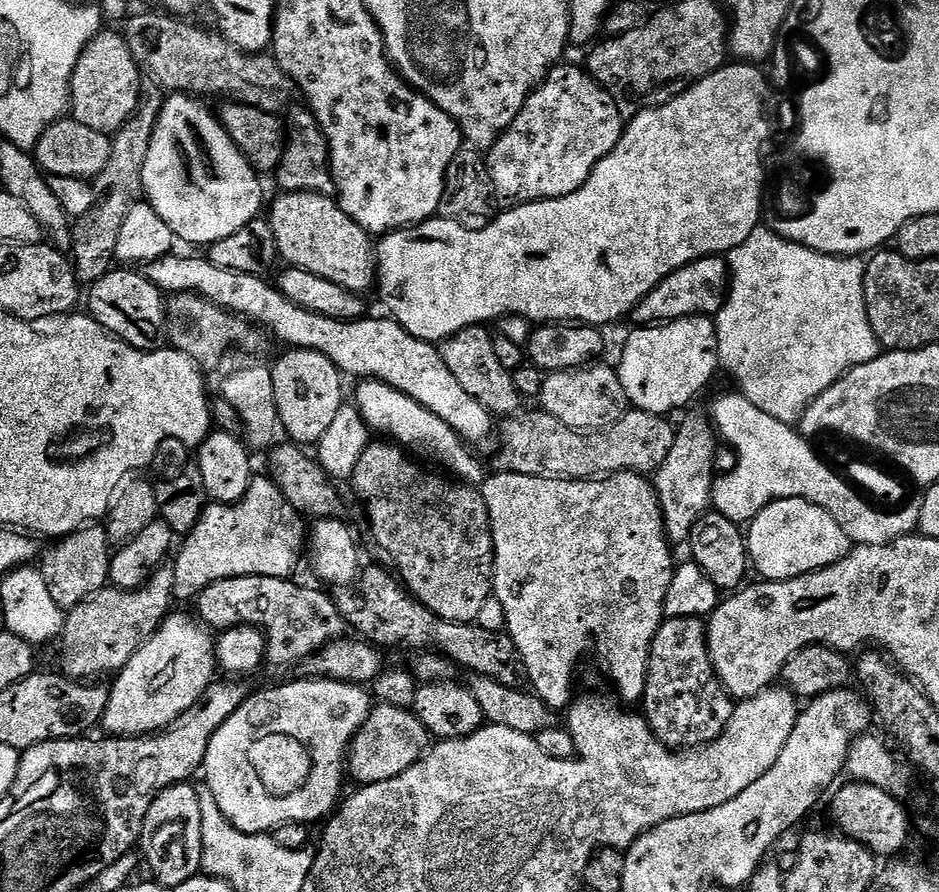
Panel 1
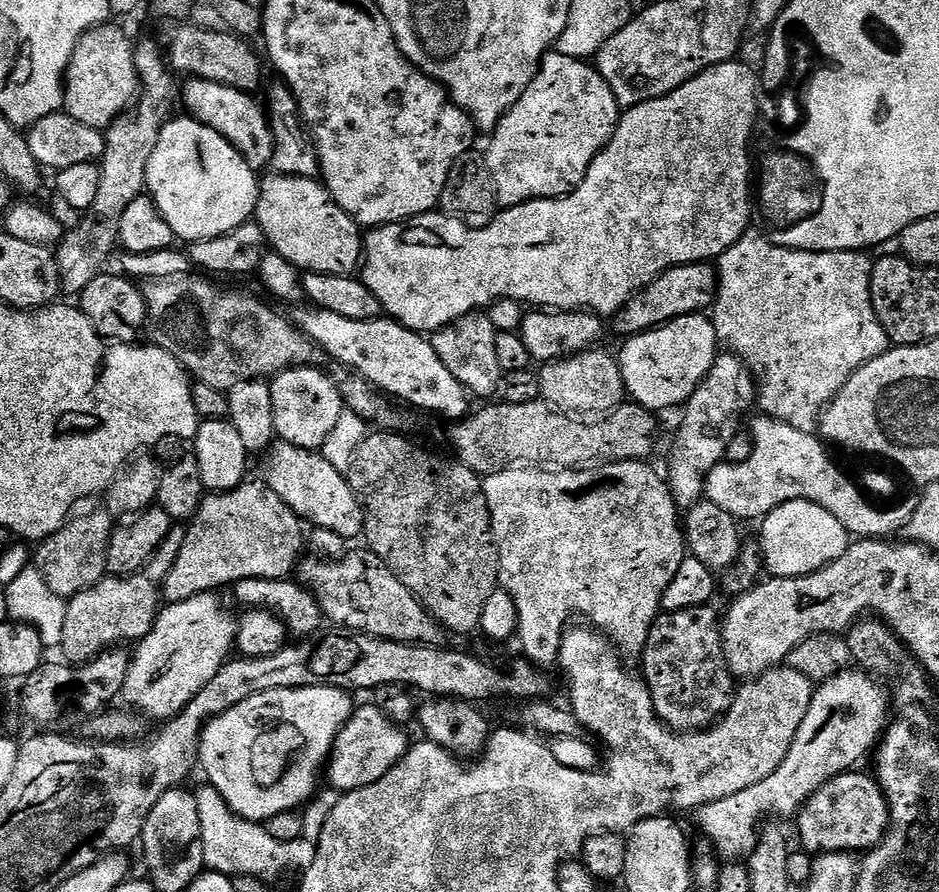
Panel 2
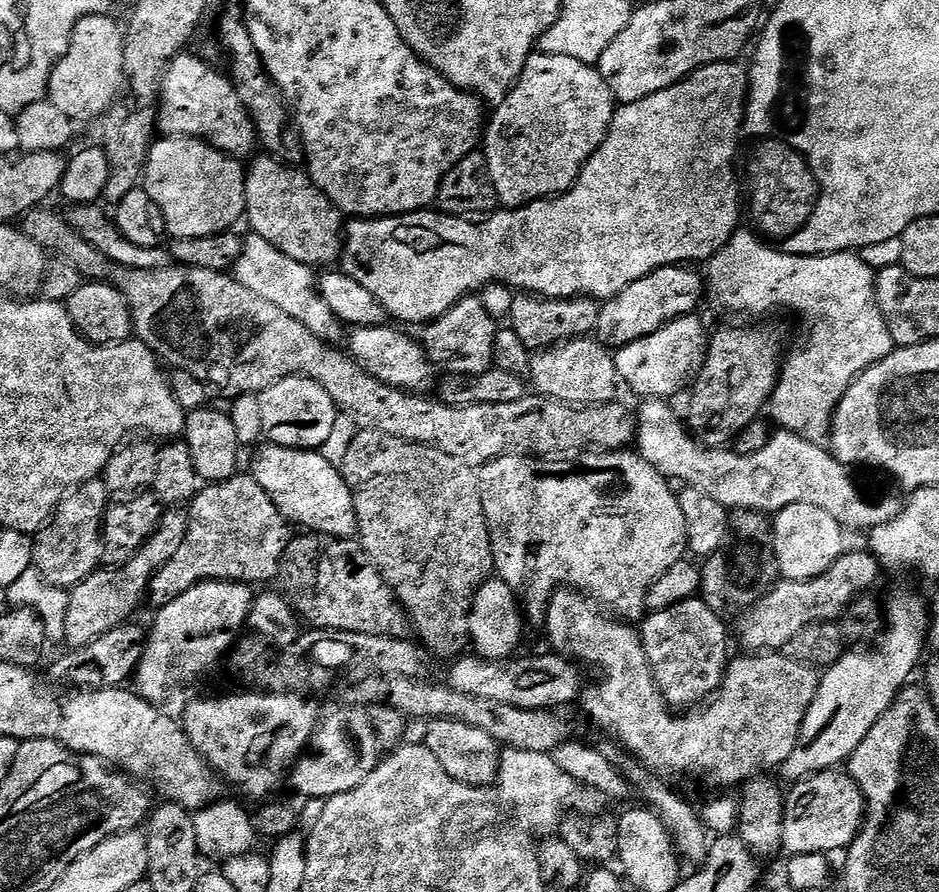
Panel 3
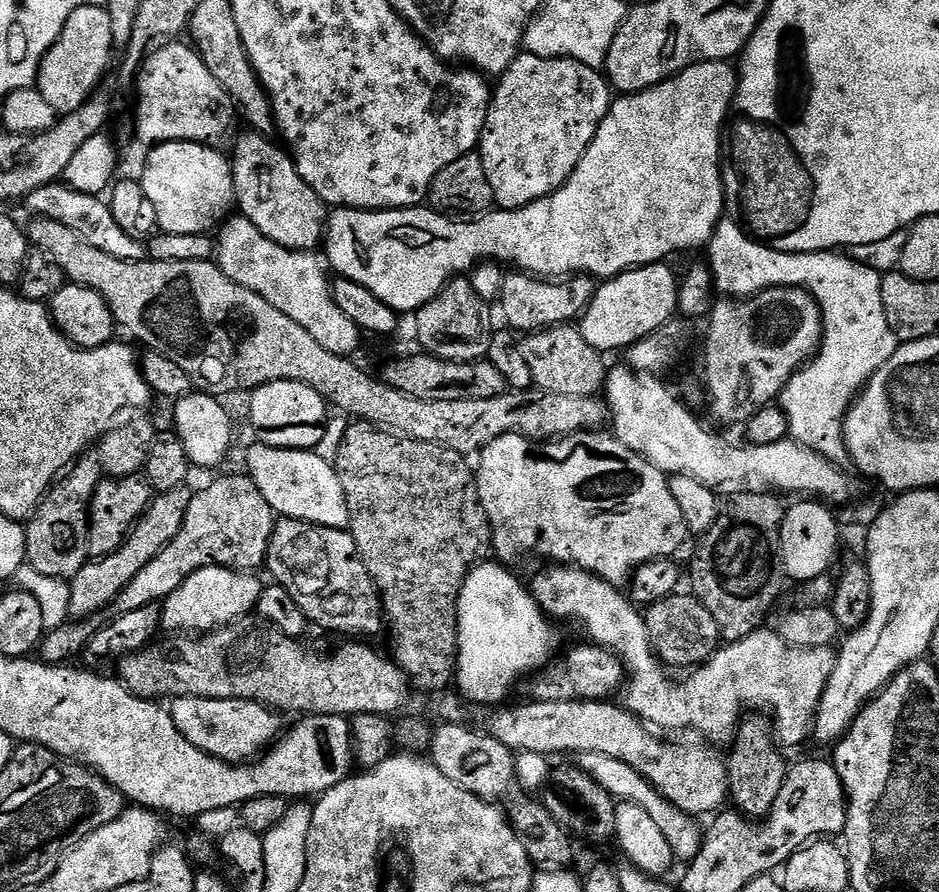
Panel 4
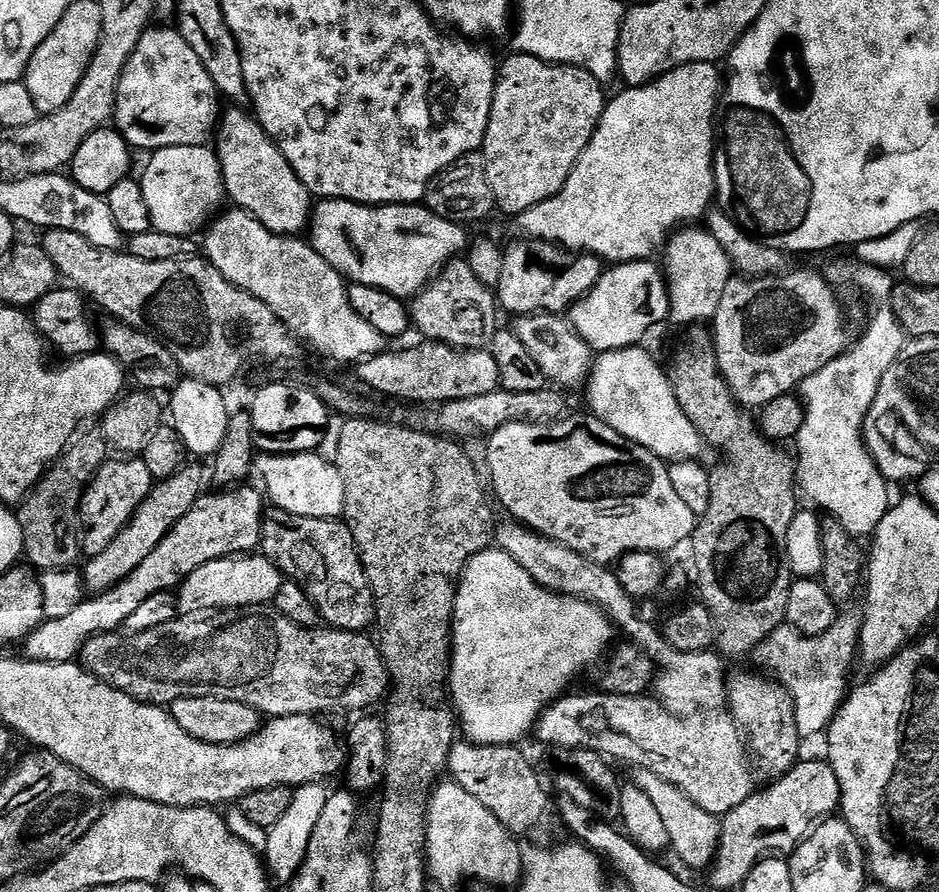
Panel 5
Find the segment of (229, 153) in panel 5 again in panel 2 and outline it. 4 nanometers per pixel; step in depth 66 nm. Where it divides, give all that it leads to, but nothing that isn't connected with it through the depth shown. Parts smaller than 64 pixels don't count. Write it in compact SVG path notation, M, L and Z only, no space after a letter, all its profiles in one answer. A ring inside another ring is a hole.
M268 174L260 180L260 192L257 194L255 223L264 231L264 239L271 251L286 258L297 270L305 273L317 272L331 276L351 276L362 263L362 229L355 224L332 200L332 195L319 179L308 176L281 176Z

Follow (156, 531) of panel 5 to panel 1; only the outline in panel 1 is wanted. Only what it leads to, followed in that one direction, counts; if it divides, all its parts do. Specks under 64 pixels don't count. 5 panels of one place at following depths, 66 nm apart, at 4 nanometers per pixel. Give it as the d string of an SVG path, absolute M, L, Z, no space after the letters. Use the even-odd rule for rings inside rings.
M161 566L134 592L105 586L99 588L93 596L86 598L78 606L67 609L64 617L64 631L58 640L61 656L59 667L63 675L81 682L92 682L97 678L104 678L100 676L111 677L113 674L119 674L126 666L126 662L130 662L134 653L160 629L160 623L163 622L164 617L169 615L171 608L168 607L174 604L173 584L174 574L171 567Z

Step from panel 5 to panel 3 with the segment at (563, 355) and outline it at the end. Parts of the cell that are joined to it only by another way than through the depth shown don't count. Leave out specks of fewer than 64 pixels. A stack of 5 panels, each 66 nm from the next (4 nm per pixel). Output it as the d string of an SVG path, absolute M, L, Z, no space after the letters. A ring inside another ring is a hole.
M596 338L568 340L555 348L537 351L532 358L531 376L531 387L539 395L573 406L611 404L617 399L616 387L622 384L615 355Z

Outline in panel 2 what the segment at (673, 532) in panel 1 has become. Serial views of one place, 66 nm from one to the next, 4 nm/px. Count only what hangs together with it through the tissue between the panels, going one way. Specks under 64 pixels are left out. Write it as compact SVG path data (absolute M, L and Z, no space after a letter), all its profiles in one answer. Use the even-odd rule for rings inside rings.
M717 355L698 390L694 390L687 404L683 405L684 417L680 420L680 433L676 436L672 457L668 460L666 483L672 491L677 509L690 509L699 500L705 499L704 482L708 474L724 460L726 448L737 434L736 423L740 415L755 404L756 381L748 367L734 355Z

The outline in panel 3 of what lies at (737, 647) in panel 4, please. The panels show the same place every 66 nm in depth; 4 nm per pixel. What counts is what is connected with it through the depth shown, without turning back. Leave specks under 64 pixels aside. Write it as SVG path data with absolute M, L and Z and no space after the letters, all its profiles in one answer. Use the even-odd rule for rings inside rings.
M560 588L559 590L556 591L555 594L553 594L552 600L548 604L548 610L547 610L547 613L546 613L546 625L547 624L548 624L548 636L549 636L550 639L552 639L551 651L553 653L556 653L556 654L559 654L559 655L562 655L562 656L567 656L567 657L579 662L581 665L584 665L584 666L587 666L587 664L593 664L593 666L596 667L597 670L600 671L602 675L604 675L604 681L602 681L601 684L597 686L597 688L592 688L592 689L589 690L589 692L588 692L588 689L587 689L587 691L585 691L583 693L582 705L584 704L585 714L588 715L589 718L592 719L593 722L596 723L598 727L609 728L609 730L612 731L613 734L616 735L617 738L620 739L621 742L624 743L625 746L628 747L630 751L632 751L632 752L629 752L629 753L631 753L631 755L633 757L635 757L636 760L638 760L642 764L644 764L646 768L651 769L655 773L663 774L665 777L668 777L668 778L671 778L670 776L705 776L706 779L713 780L714 783L721 784L722 787L728 788L728 787L731 786L731 784L737 784L737 786L743 785L745 782L751 780L753 776L761 775L761 773L763 773L765 770L772 770L772 769L768 769L768 768L779 769L786 762L786 758L790 758L790 754L794 754L794 750L796 749L796 745L799 744L799 742L800 742L800 731L802 730L802 724L804 722L804 719L806 718L806 712L808 710L810 710L810 706L814 702L814 694L816 693L816 691L818 690L818 686L820 685L821 673L819 671L817 671L817 669L810 668L810 667L808 667L807 664L800 664L796 660L791 660L791 658L789 658L786 655L783 655L783 654L752 654L752 655L740 654L740 657L738 657L737 660L736 660L736 657L735 657L735 659L733 659L731 661L731 663L729 663L728 670L724 674L724 680L720 684L720 691L715 693L715 695L713 695L711 697L711 699L709 699L707 701L707 703L705 703L703 705L703 707L701 707L699 710L689 711L687 714L673 714L670 711L668 705L665 704L663 695L658 690L658 686L656 685L656 679L654 679L653 676L652 676L652 668L648 664L648 659L646 658L646 650L644 649L644 641L642 639L641 633L639 631L637 631L637 629L636 629L636 632L635 632L635 630L632 629L632 628L635 628L635 627L633 627L633 625L631 623L625 622L625 621L623 621L619 618L613 618L611 615L609 615L609 613L607 611L605 611L605 609L603 607L601 607L601 605L597 604L596 601L593 600L591 596L589 596L585 593L578 592L574 588Z

